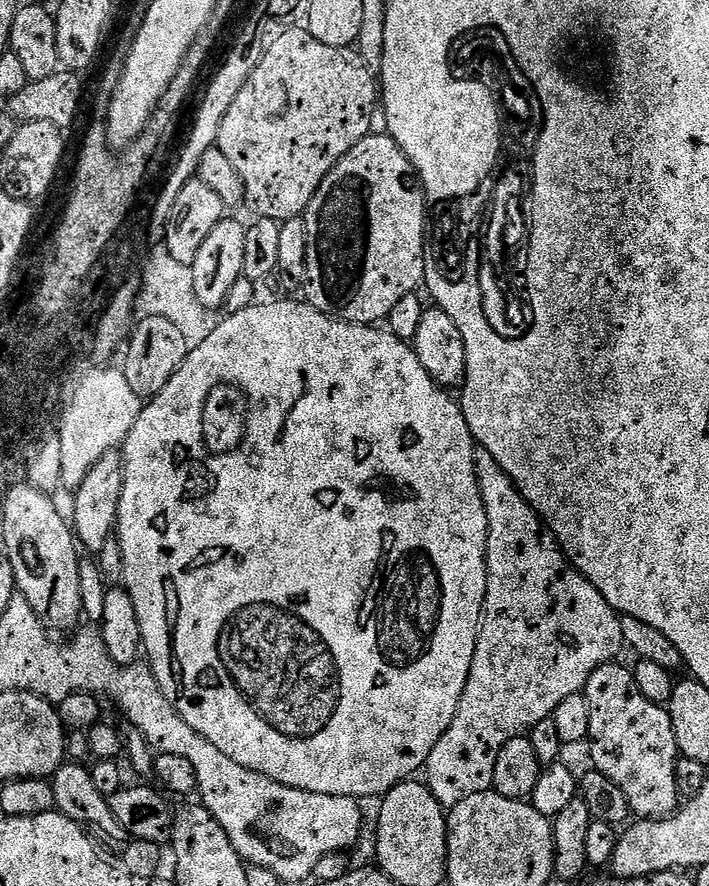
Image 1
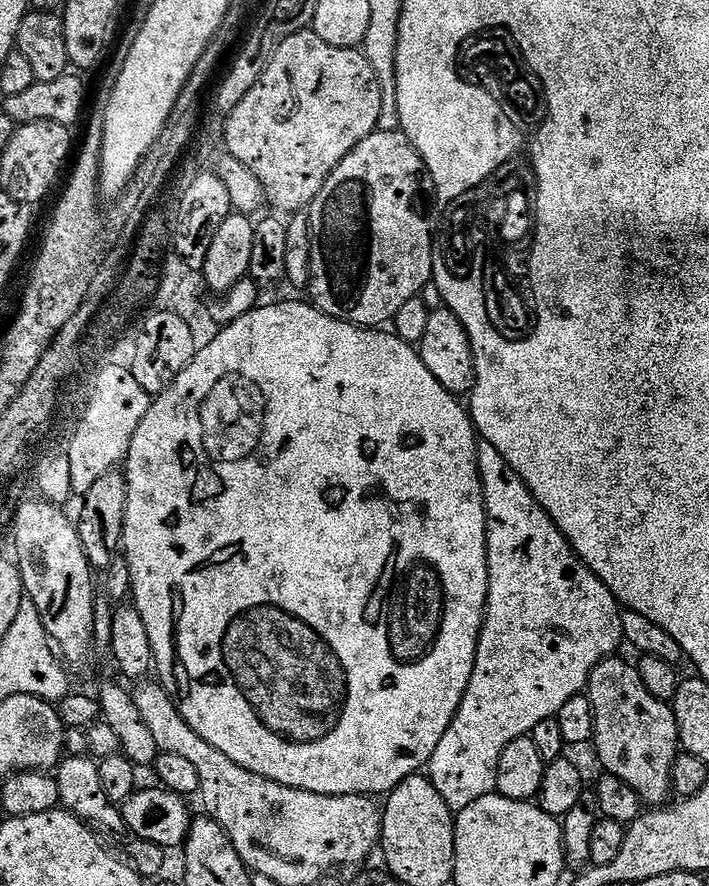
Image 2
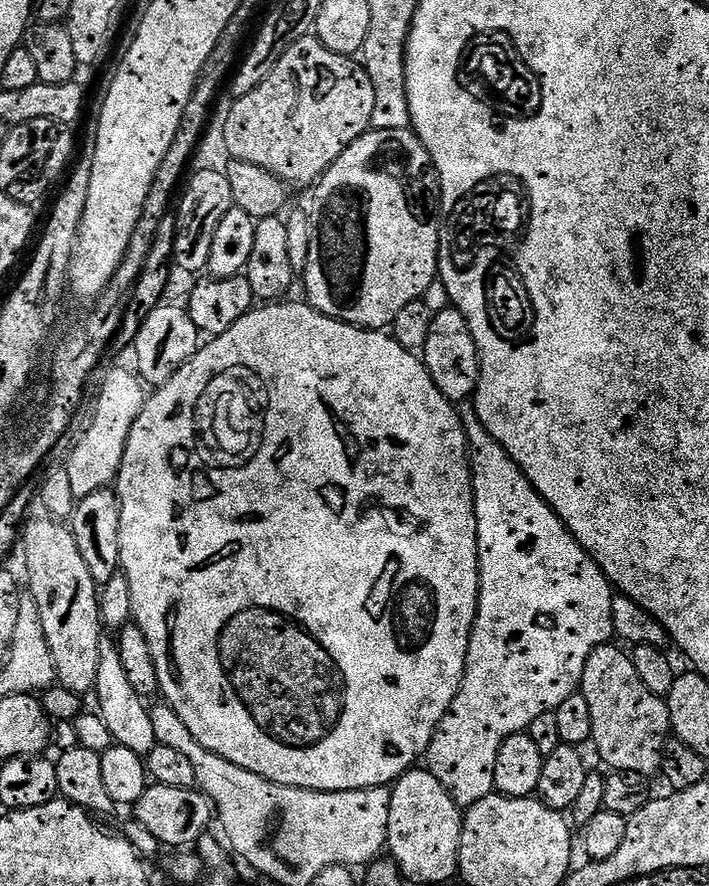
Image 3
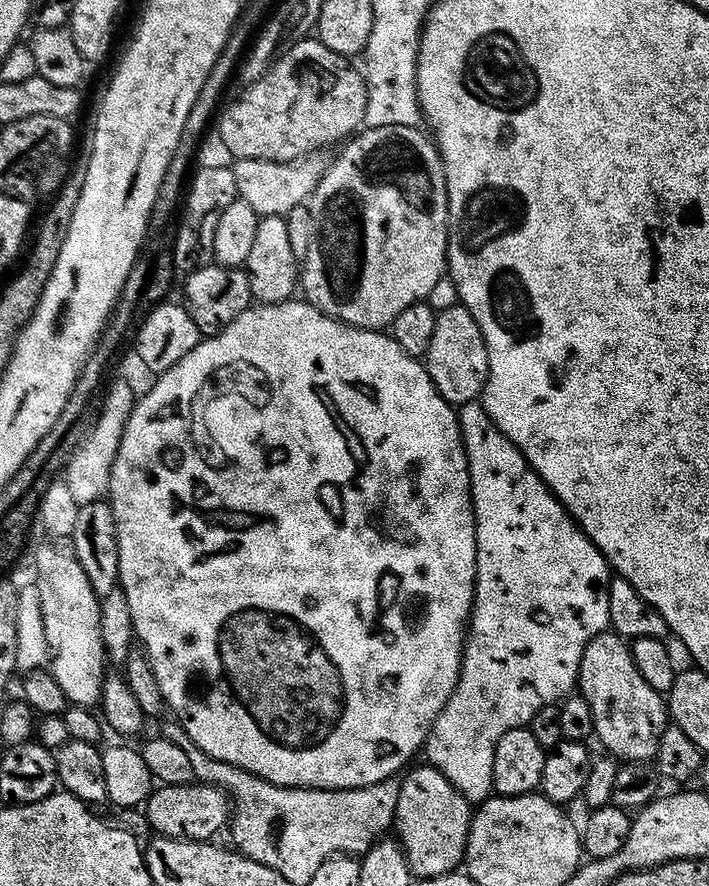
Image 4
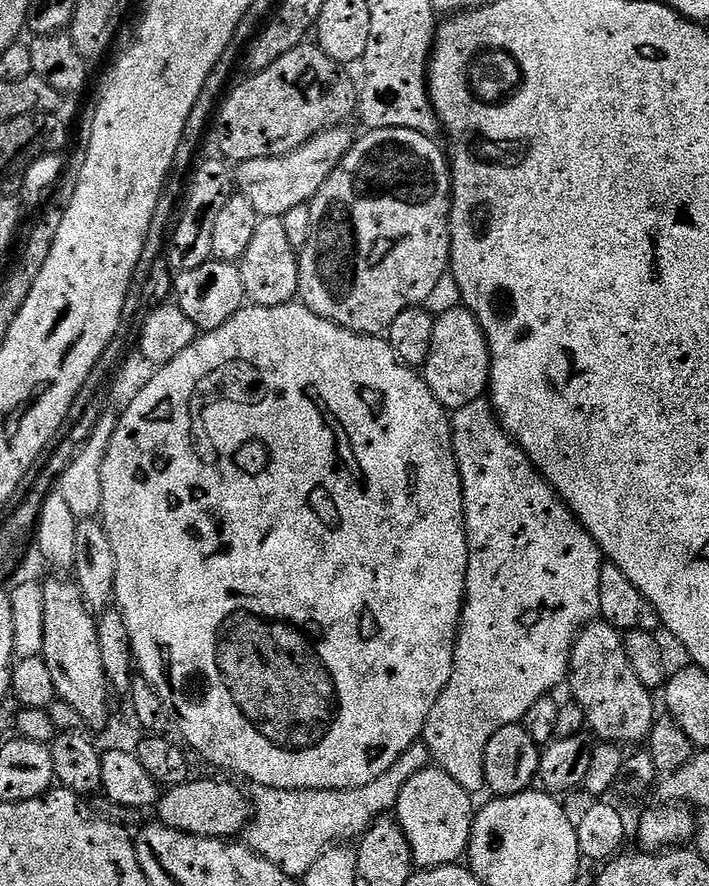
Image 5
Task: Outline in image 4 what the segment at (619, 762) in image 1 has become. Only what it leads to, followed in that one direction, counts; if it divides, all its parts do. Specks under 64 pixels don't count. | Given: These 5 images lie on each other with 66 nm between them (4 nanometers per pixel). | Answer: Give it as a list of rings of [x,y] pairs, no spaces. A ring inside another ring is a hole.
[[[609,630],[603,632],[601,636],[595,636],[589,644],[586,646],[584,651],[584,657],[580,663],[580,679],[578,681],[578,692],[579,695],[583,696],[584,700],[590,706],[590,714],[594,718],[594,726],[596,731],[594,733],[595,739],[598,741],[600,739],[600,744],[609,752],[612,756],[617,756],[618,759],[624,760],[620,762],[627,762],[632,766],[640,766],[645,762],[652,762],[657,759],[659,754],[660,740],[664,736],[664,732],[670,727],[670,713],[668,711],[668,706],[665,697],[661,693],[656,692],[648,685],[646,680],[642,678],[642,674],[638,674],[638,666],[634,662],[629,645],[626,643],[624,637],[616,635],[615,632]]]

